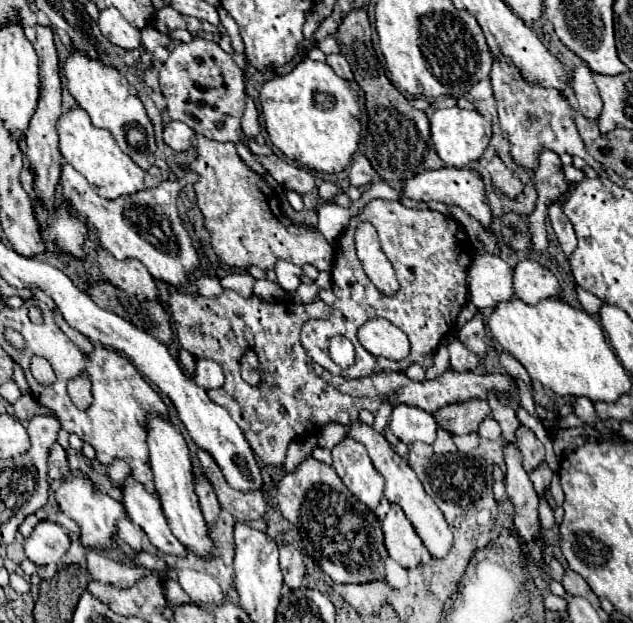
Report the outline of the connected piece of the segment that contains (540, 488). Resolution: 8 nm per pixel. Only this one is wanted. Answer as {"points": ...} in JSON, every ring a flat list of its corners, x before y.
{"points":[[542,464,538,470,534,470,534,472,530,474,530,480,532,480,534,488,536,488,536,494,538,494,540,498,544,498,544,492,546,492,546,488,550,486,550,480,552,480,552,472,548,470,546,464]]}

